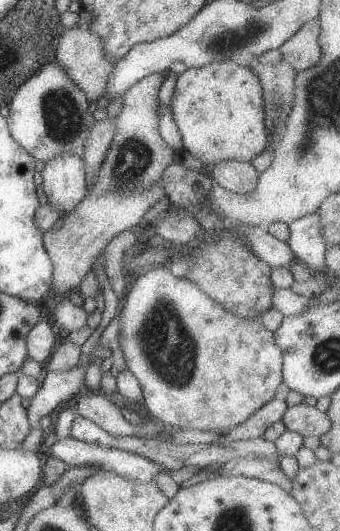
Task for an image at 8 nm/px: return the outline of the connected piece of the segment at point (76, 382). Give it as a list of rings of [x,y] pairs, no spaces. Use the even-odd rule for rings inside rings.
[[[77,365],[65,372],[51,371],[45,375],[26,411],[27,420],[32,428],[38,427],[37,422],[43,416],[51,416],[61,402],[69,401],[82,393],[85,368],[76,367]]]

